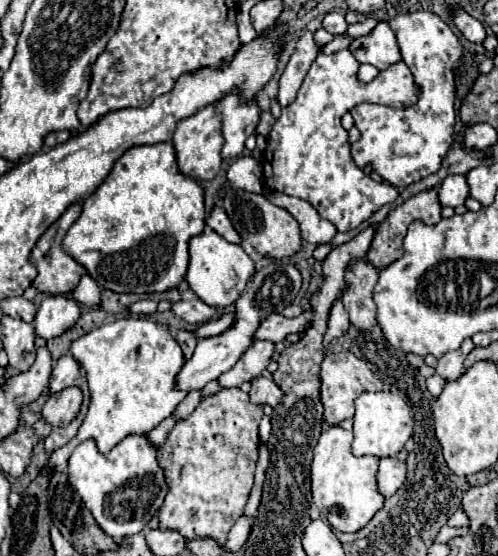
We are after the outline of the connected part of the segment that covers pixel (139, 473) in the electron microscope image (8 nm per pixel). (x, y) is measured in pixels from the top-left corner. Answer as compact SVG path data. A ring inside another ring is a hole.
M128 435L110 453L100 453L94 439L82 441L68 461L68 483L78 491L96 523L114 539L140 533L148 519L160 511L168 493L166 475L158 463L158 447L146 435Z

